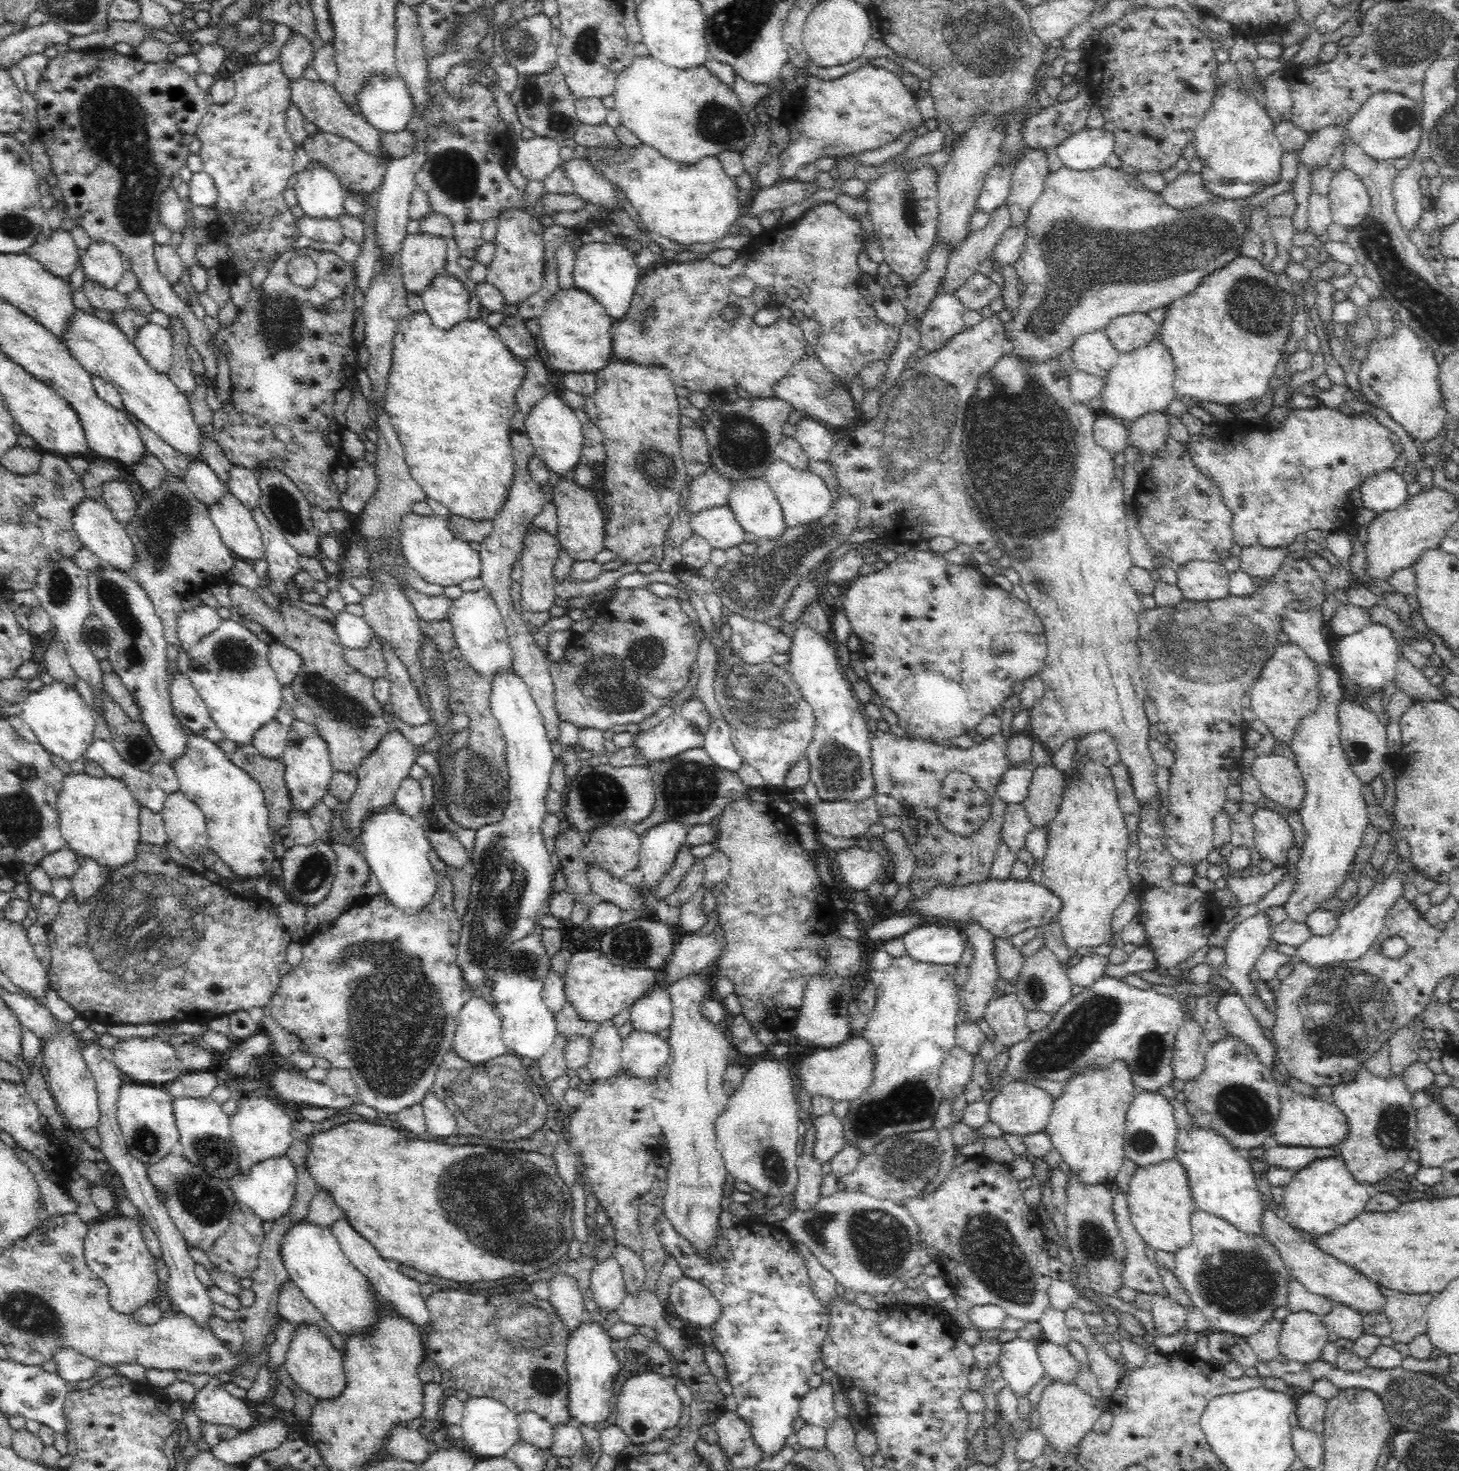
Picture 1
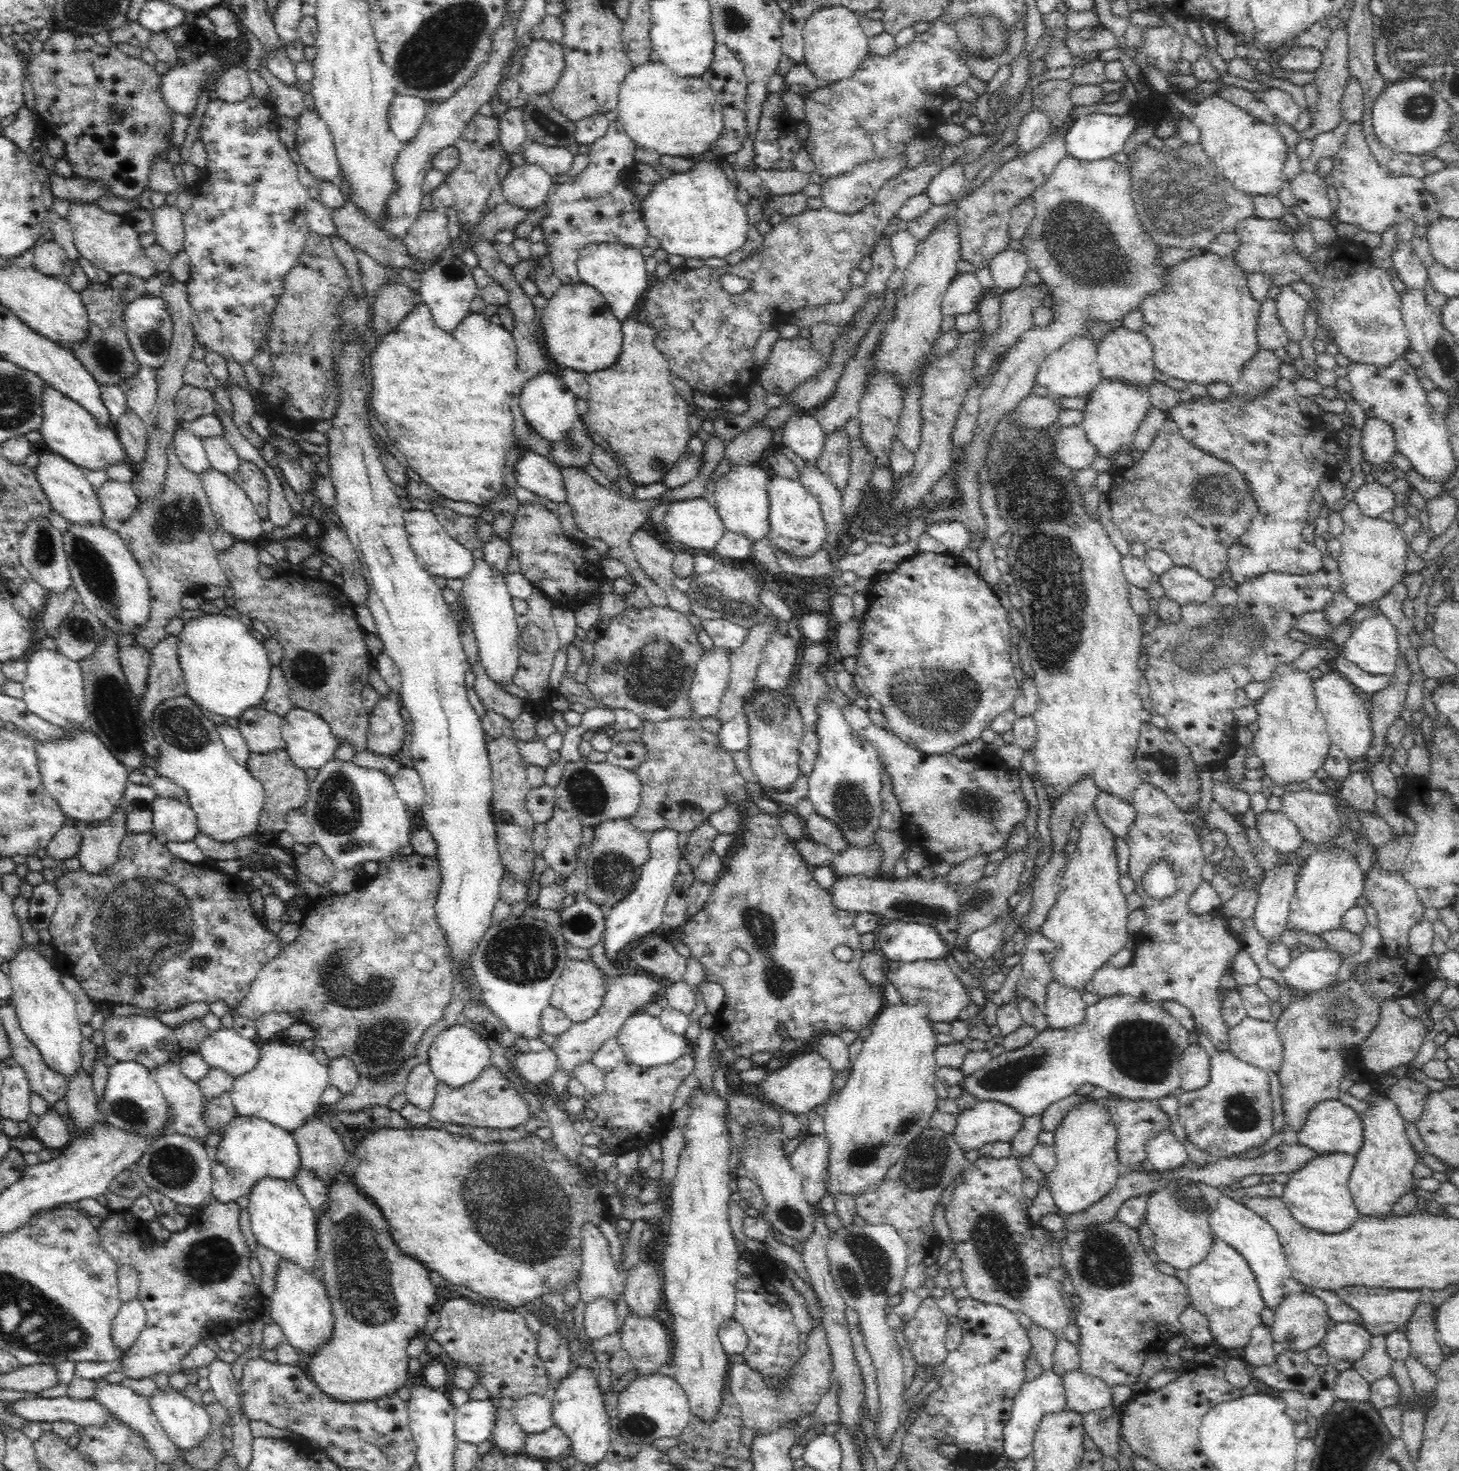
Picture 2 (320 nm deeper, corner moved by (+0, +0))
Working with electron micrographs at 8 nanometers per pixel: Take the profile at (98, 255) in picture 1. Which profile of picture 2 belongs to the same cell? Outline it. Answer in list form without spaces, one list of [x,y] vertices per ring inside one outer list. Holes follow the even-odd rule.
[[[72,202],[66,219],[78,252],[94,268],[111,276],[128,273],[144,280],[156,276],[154,263],[146,256],[145,249],[139,245],[139,235],[135,234],[132,226],[122,226],[124,215],[107,212],[96,204]]]

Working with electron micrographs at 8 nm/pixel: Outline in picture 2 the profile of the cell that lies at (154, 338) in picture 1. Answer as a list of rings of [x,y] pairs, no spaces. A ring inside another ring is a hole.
[[[149,295],[134,300],[126,306],[123,319],[131,349],[134,351],[139,366],[154,369],[164,366],[170,354],[173,322],[168,311],[168,303],[162,296]]]

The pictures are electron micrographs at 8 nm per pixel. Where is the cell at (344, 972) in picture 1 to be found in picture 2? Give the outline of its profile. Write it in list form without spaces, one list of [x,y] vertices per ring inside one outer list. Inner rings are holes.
[[[412,853],[408,856],[402,856],[400,859],[380,860],[374,878],[367,885],[355,888],[344,895],[332,894],[318,902],[312,910],[305,910],[303,926],[298,938],[292,944],[283,946],[283,952],[275,960],[264,965],[264,968],[256,976],[256,980],[252,982],[246,1000],[238,1008],[228,1012],[224,1021],[222,1021],[221,1027],[233,1029],[233,1018],[236,1015],[254,1021],[271,1013],[285,1015],[292,1018],[293,1024],[308,1027],[314,1033],[312,1040],[314,1040],[315,1046],[323,1048],[328,1058],[334,1060],[344,1057],[352,1062],[359,1076],[373,1080],[373,1082],[378,1082],[378,1080],[388,1078],[388,1076],[394,1076],[396,1072],[400,1071],[400,1068],[404,1067],[408,1060],[416,1056],[418,1043],[427,1034],[427,1031],[444,1017],[445,1008],[452,1002],[455,962],[453,961],[448,935],[439,924],[435,908],[441,885],[442,873],[440,873],[440,865],[435,857]]]

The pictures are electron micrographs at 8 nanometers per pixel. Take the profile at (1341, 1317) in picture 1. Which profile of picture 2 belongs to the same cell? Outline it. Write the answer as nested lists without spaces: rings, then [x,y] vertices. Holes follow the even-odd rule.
[[[1337,1323],[1327,1330],[1324,1338],[1326,1352],[1337,1361],[1360,1360],[1370,1346],[1371,1334],[1361,1323]]]

